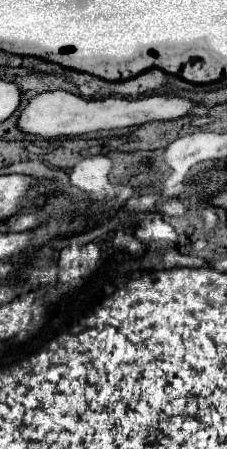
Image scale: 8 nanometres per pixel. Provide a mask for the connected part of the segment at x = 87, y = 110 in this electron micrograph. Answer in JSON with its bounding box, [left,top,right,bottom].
[19,92,195,138]

